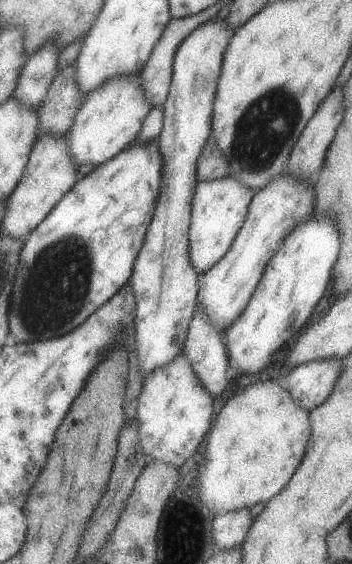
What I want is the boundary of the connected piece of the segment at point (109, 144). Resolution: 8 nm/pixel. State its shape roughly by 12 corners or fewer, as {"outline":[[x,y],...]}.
{"outline":[[139,74],[84,98],[66,134],[96,168],[137,140],[153,109]]}

